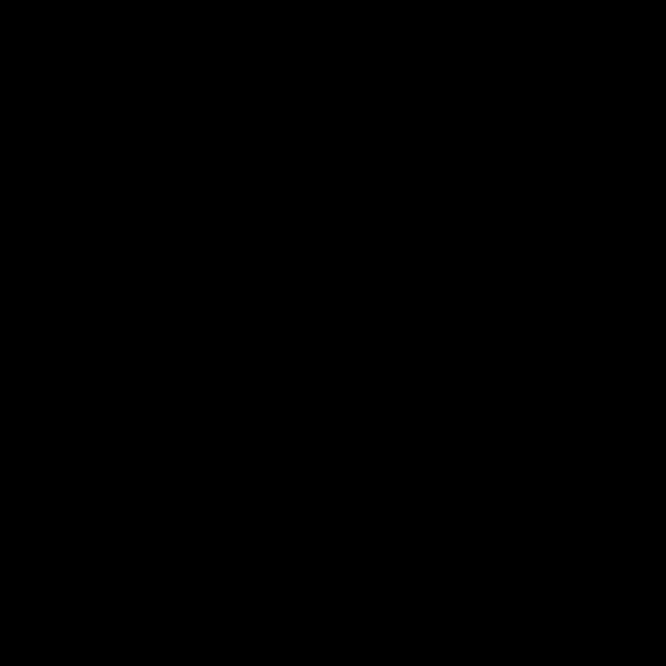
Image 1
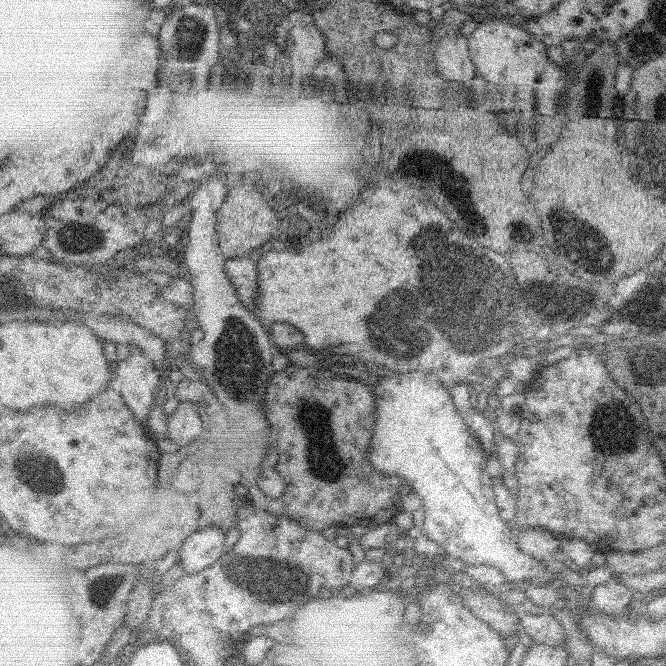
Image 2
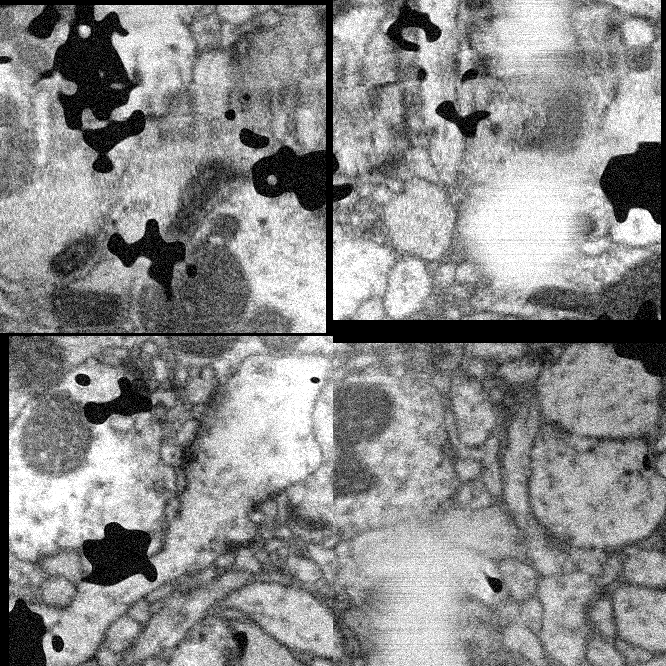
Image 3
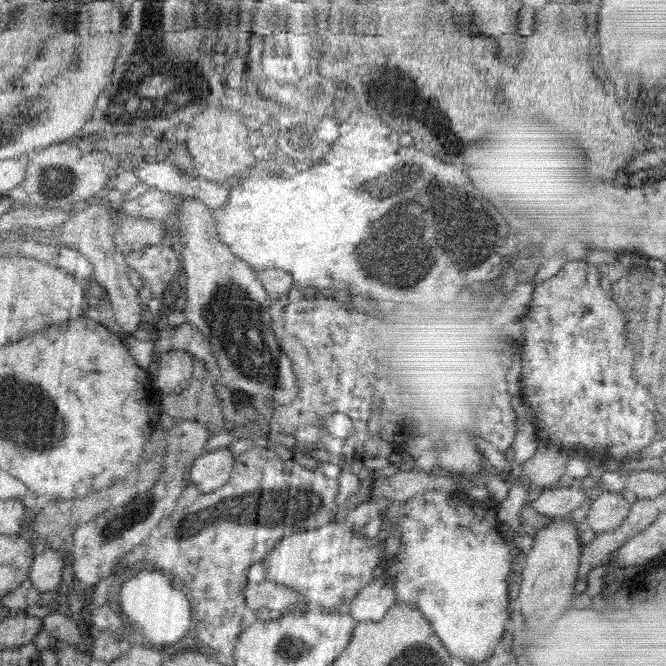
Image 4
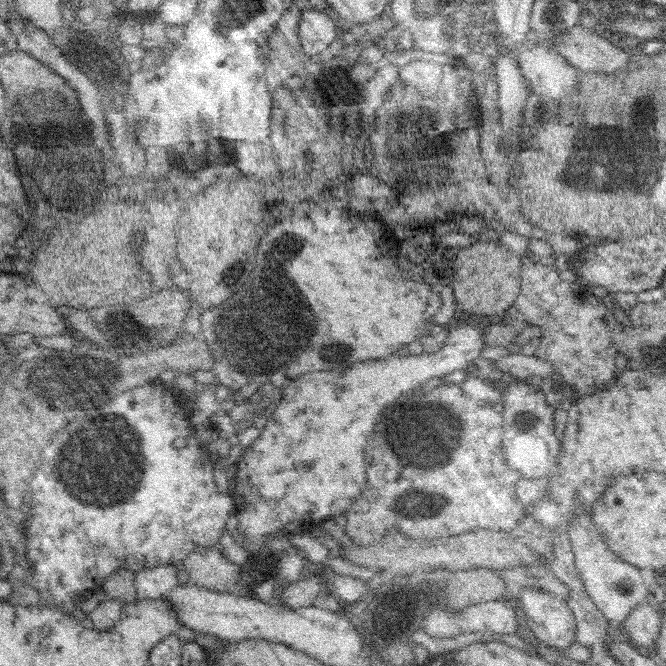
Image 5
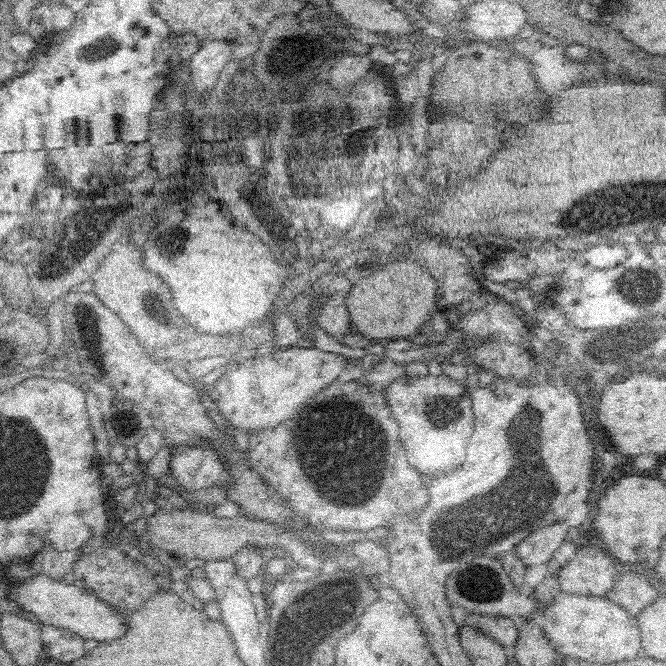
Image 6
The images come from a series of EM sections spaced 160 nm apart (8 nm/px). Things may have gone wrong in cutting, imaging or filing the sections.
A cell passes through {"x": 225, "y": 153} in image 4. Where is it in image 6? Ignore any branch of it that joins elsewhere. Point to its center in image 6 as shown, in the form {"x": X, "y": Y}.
{"x": 396, "y": 303}

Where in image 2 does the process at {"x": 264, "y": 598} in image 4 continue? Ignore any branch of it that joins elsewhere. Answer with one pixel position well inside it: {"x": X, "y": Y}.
{"x": 290, "y": 657}

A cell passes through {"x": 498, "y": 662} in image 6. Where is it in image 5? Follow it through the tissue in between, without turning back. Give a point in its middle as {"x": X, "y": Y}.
{"x": 553, "y": 622}

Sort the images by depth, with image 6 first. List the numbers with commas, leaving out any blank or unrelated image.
6, 5, 3, 2, 4

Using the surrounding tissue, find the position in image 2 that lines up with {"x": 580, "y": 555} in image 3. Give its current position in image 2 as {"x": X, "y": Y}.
{"x": 84, "y": 545}

